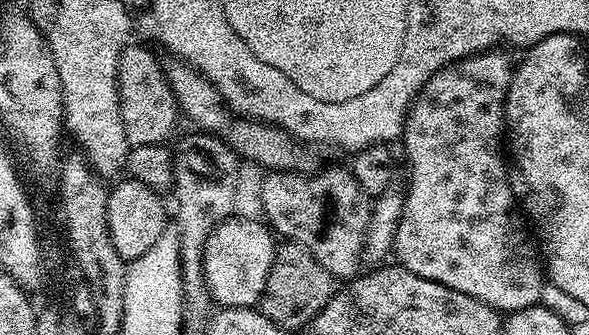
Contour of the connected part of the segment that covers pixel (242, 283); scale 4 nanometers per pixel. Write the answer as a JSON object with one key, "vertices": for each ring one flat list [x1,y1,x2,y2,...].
{"vertices":[[234,215,219,223,211,231,207,239,207,247,203,251,203,271,205,282,209,288,209,295,218,306,230,309,231,307,254,308,265,293,267,275,271,271,271,263,277,254,278,242,275,234,264,220,252,221,249,217]]}

